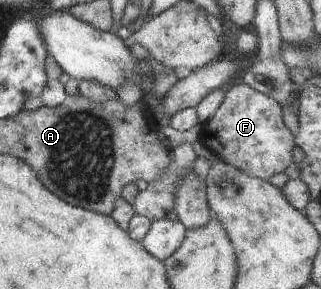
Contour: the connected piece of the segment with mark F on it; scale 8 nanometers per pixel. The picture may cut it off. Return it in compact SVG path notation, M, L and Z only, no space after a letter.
M247 84L226 89L224 99L211 119L201 127L198 140L223 164L261 179L287 171L293 165L292 151L298 146L295 135L283 123L282 104Z

